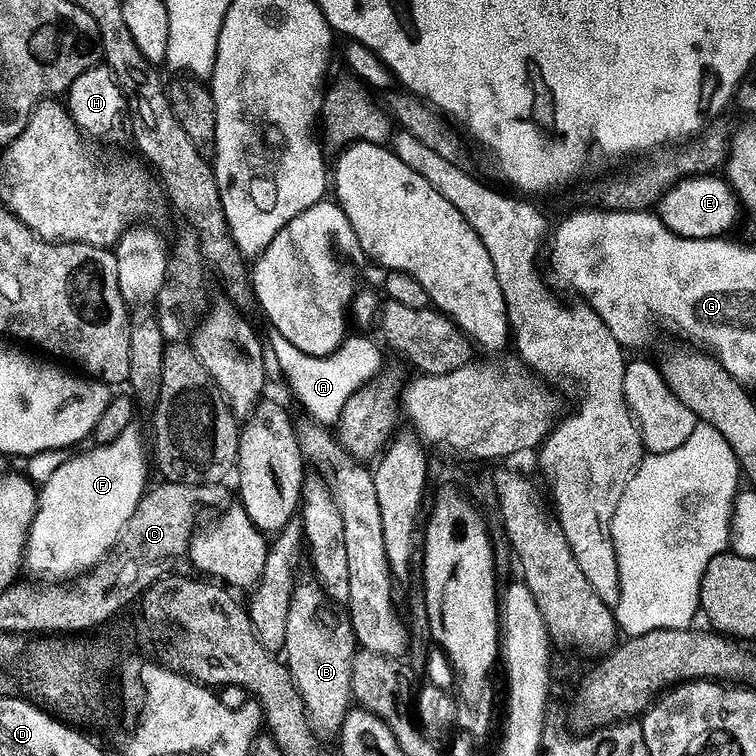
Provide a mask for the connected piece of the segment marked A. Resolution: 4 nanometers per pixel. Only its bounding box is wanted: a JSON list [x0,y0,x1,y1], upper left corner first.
[266,330,382,425]

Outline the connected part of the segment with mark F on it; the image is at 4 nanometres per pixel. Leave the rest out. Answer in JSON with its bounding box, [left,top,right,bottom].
[23,423,150,582]

